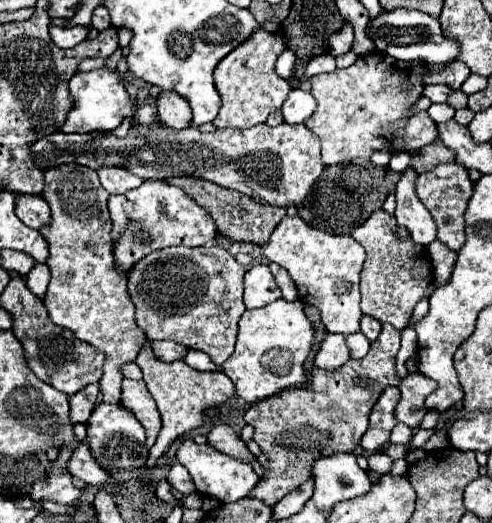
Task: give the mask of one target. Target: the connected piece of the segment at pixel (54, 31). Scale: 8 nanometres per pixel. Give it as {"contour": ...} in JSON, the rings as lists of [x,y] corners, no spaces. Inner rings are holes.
{"contour":[[[51,25],[49,27],[49,35],[53,39],[53,43],[61,49],[69,49],[69,47],[75,47],[77,43],[81,43],[85,37],[87,37],[87,27],[83,25],[75,25],[75,27],[55,27]]]}

